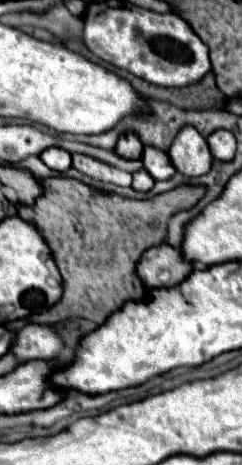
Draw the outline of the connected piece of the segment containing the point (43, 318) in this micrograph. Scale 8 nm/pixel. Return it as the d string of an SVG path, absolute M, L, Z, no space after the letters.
M46 178L42 184L46 188L44 196L40 196L32 206L18 208L18 216L22 220L36 224L40 234L48 242L48 246L58 262L60 274L64 278L64 284L62 284L64 296L50 310L42 312L38 316L32 316L32 322L38 322L38 324L56 324L70 316L80 316L80 318L92 320L96 324L104 324L106 316L110 316L110 312L116 312L118 308L122 308L122 304L126 304L130 300L142 300L142 296L146 294L146 288L136 274L136 264L138 264L140 256L148 248L158 246L166 240L168 222L176 212L192 208L206 194L204 186L178 186L170 192L158 194L150 200L132 200L132 198L124 198L120 194L106 196L76 178Z

